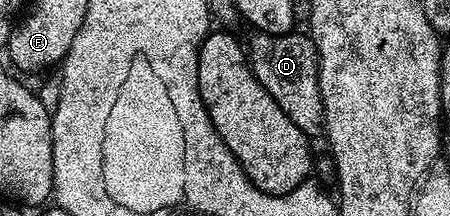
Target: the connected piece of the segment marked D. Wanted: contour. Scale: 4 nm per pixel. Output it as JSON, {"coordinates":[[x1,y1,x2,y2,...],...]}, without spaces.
{"coordinates":[[292,30,278,36,252,31,251,41,246,41,245,51,257,82,269,90,273,102,298,126,308,138,324,131,323,99,319,89,319,55,310,35]]}

